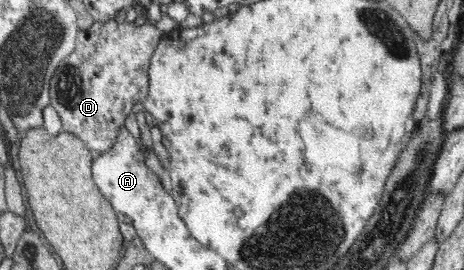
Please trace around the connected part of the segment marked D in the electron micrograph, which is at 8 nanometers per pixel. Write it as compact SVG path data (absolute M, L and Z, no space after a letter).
M115 19L94 21L87 30L77 32L75 48L53 72L49 80L49 104L59 114L64 131L77 136L93 155L113 147L118 130L124 127L135 103L147 98L149 60L162 36L163 32L147 22L137 25L136 22L117 23Z

